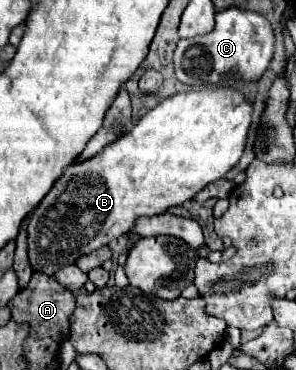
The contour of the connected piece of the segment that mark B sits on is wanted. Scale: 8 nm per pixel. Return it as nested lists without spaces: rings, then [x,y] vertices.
[[[202,87],[176,93],[158,103],[128,133],[120,135],[100,153],[70,165],[28,219],[28,261],[32,271],[52,277],[60,267],[74,265],[82,255],[126,235],[138,217],[152,217],[182,205],[208,183],[222,179],[244,153],[250,117],[252,103],[234,89]]]

